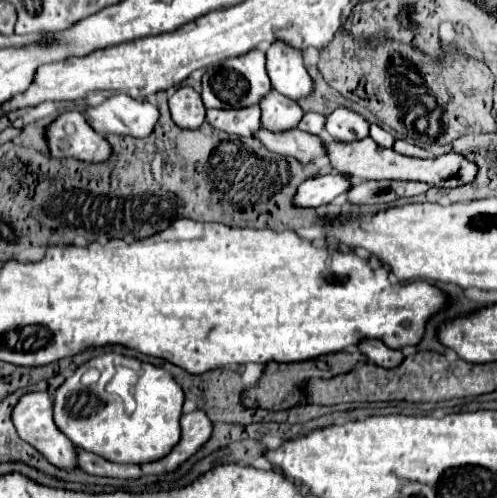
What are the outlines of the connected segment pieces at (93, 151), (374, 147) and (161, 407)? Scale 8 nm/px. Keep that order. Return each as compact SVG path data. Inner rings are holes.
M80 110L60 114L48 126L48 146L54 158L76 158L80 162L104 162L112 156L112 146L100 136Z
M370 136L358 142L328 142L328 156L332 166L352 178L358 180L414 180L414 182L428 182L432 186L440 186L440 188L454 188L454 186L462 186L462 184L470 184L476 178L478 166L476 162L470 162L468 158L460 156L460 154L444 154L438 156L434 160L422 160L422 158L410 158L410 156L402 156L396 150L390 148L380 148Z
M110 350L78 366L74 374L68 376L58 386L54 394L54 422L76 446L88 452L94 452L102 458L120 464L142 464L164 458L172 450L172 446L180 440L182 402L184 402L182 388L164 368ZM116 366L130 366L134 370L140 370L138 382L132 388L132 396L138 400L138 406L132 414L124 410L124 404L118 396L106 392L106 386L114 376ZM88 368L98 368L100 380L96 384L84 386L80 378Z

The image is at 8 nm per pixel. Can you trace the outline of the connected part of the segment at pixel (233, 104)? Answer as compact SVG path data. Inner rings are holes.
M250 50L242 56L224 60L218 68L208 68L202 78L202 100L206 108L250 108L272 90L266 72L266 54L262 50Z

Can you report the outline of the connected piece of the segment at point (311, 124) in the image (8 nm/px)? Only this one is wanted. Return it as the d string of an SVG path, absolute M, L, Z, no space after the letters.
M308 112L308 114L304 114L304 118L298 124L298 128L304 130L304 132L310 132L310 134L318 134L320 136L324 132L324 120L326 120L326 116Z

